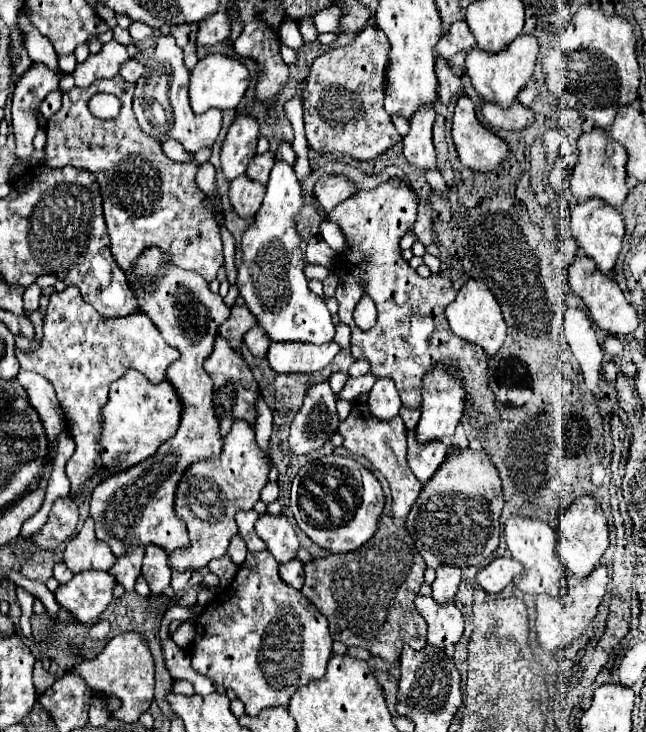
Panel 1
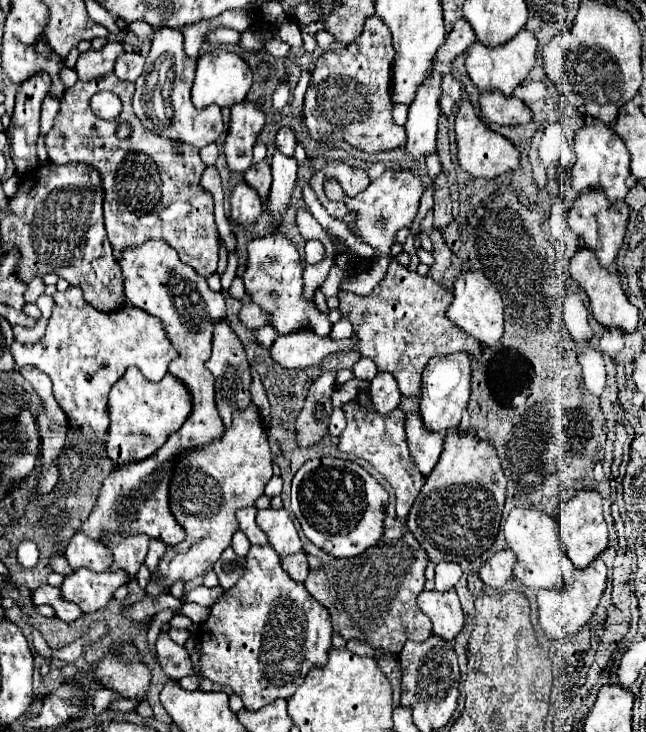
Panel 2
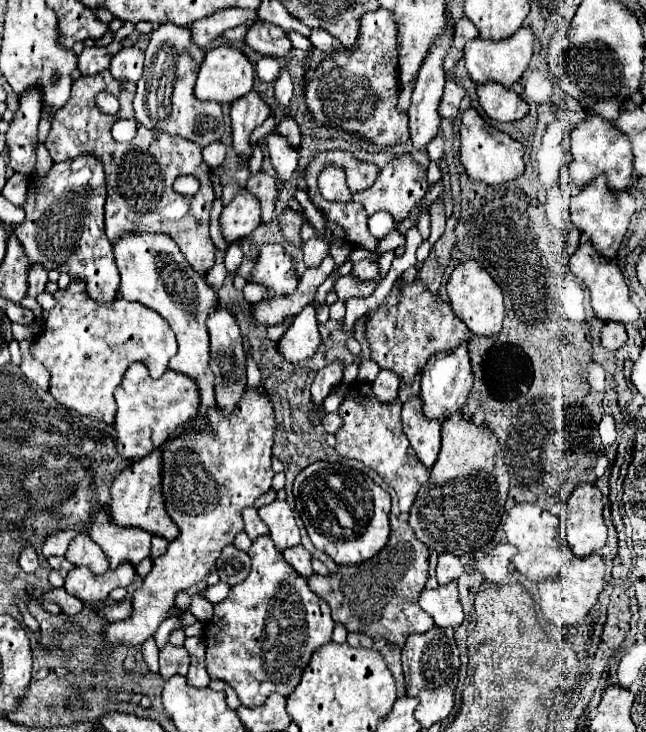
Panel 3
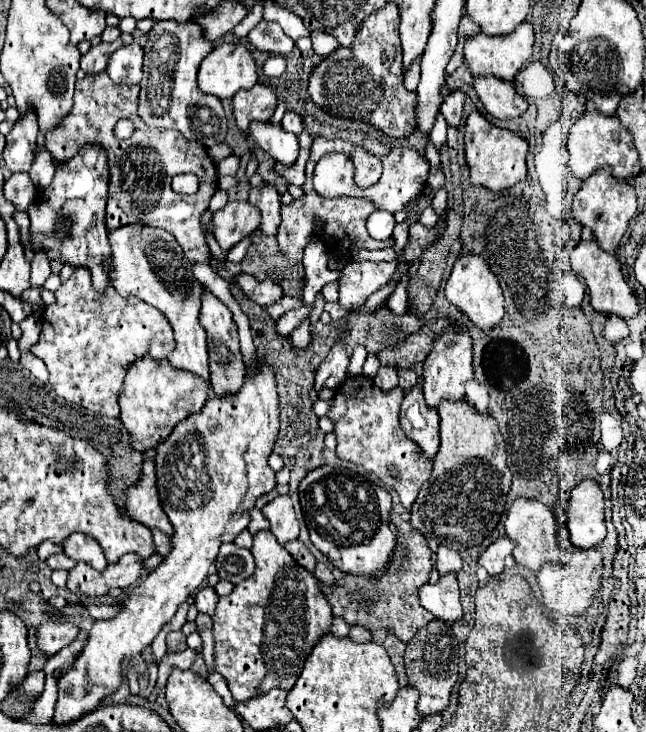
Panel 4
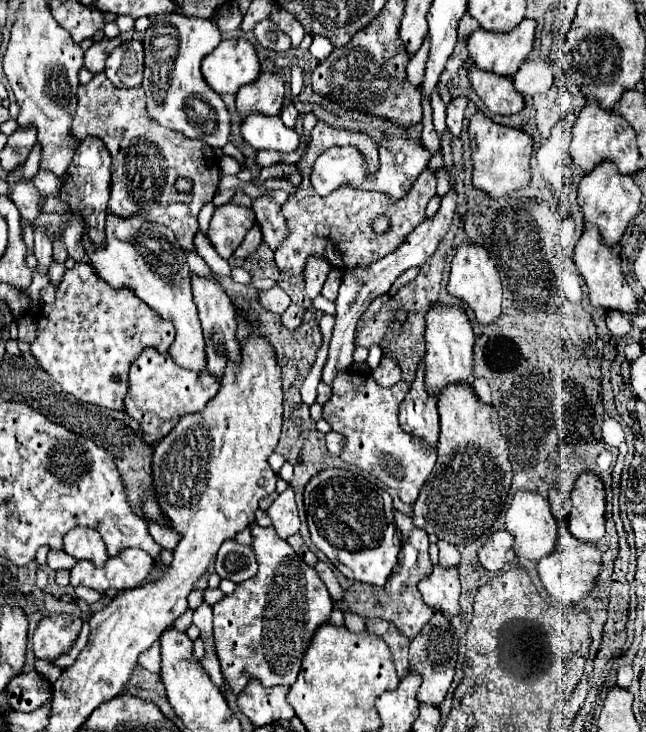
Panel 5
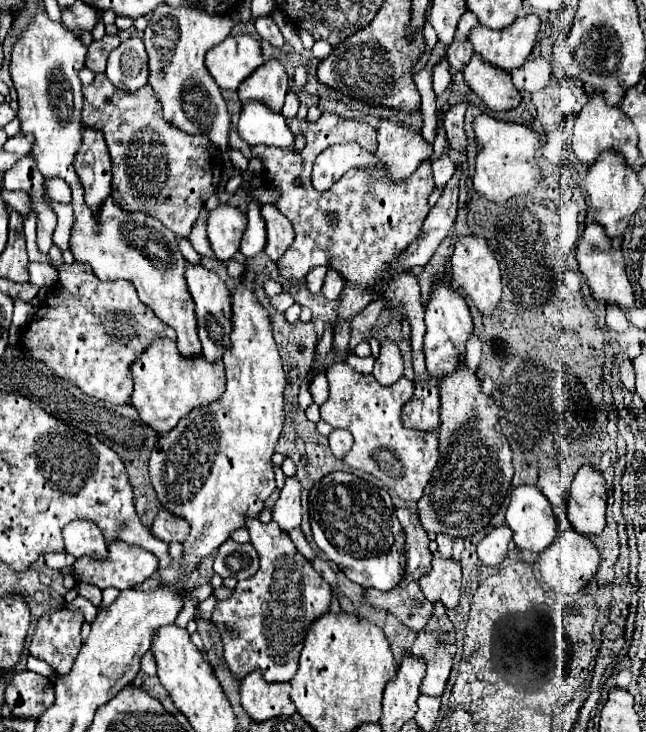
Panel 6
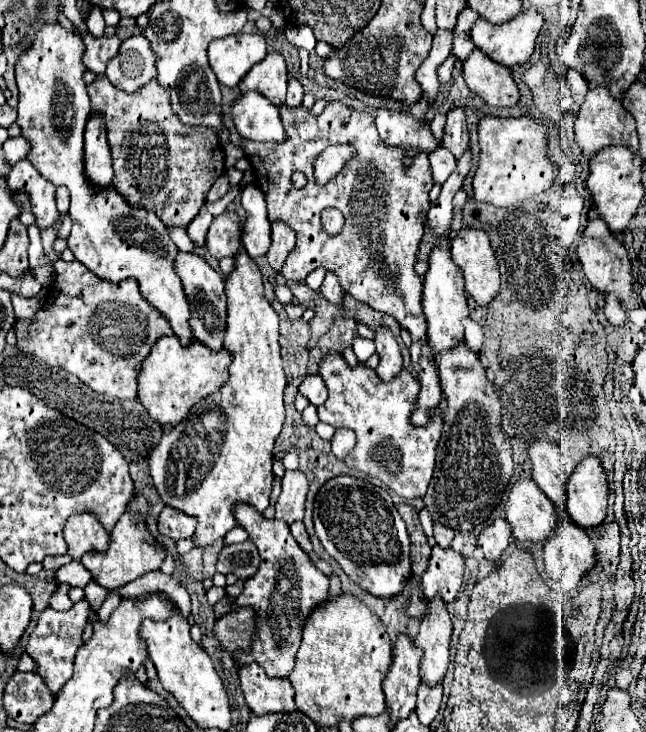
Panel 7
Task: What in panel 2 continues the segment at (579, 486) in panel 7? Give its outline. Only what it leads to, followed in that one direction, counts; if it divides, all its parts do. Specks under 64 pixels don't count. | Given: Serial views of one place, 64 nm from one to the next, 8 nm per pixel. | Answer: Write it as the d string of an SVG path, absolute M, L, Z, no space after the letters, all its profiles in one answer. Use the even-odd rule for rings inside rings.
M582 490L578 492L560 514L560 532L562 532L562 550L574 564L574 568L584 570L590 562L598 558L608 548L608 528L602 516L602 498L594 490Z

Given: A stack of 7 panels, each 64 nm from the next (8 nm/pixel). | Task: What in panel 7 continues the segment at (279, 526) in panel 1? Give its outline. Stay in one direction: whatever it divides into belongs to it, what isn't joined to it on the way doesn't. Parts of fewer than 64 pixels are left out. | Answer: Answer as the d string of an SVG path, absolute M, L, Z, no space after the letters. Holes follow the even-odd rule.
M288 470L282 478L282 494L276 502L276 518L288 526L304 518L308 480L300 470Z

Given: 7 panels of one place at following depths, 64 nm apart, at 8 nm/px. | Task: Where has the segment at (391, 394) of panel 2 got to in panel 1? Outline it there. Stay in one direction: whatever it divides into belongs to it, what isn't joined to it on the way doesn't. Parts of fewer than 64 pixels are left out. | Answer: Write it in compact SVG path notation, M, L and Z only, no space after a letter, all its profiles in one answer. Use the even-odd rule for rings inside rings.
M378 378L368 394L368 408L372 416L380 422L392 420L398 416L400 410L400 396L394 388L394 382L388 378Z

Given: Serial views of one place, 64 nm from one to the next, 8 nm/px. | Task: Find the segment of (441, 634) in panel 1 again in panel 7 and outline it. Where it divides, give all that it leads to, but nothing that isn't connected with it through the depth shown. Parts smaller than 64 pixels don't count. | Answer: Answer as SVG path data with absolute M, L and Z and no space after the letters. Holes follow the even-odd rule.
M432 548L428 572L422 574L424 596L432 600L434 596L442 596L446 602L454 602L458 598L464 576L464 558L456 554L452 548Z

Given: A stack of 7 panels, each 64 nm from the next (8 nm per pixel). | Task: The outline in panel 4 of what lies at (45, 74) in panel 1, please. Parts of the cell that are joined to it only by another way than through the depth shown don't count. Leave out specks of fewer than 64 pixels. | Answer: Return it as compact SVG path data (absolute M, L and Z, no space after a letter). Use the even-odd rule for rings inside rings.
M28 110L28 114L20 116L14 122L14 128L6 134L6 148L2 152L2 160L12 172L28 172L34 162L36 152L36 114Z

